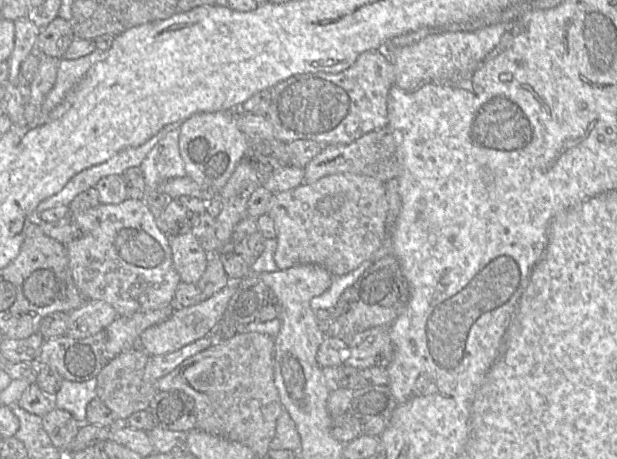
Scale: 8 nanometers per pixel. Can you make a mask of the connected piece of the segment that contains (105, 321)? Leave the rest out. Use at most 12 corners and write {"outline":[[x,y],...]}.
{"outline":[[87,301],[68,313],[66,336],[100,332],[118,314],[107,302]]}

